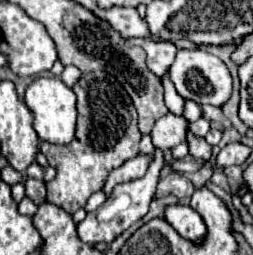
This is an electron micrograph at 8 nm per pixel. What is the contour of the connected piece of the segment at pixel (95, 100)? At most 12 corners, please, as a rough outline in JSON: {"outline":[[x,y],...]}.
{"outline":[[102,70],[82,74],[76,138],[40,144],[46,202],[84,208],[138,154],[136,108]]}

